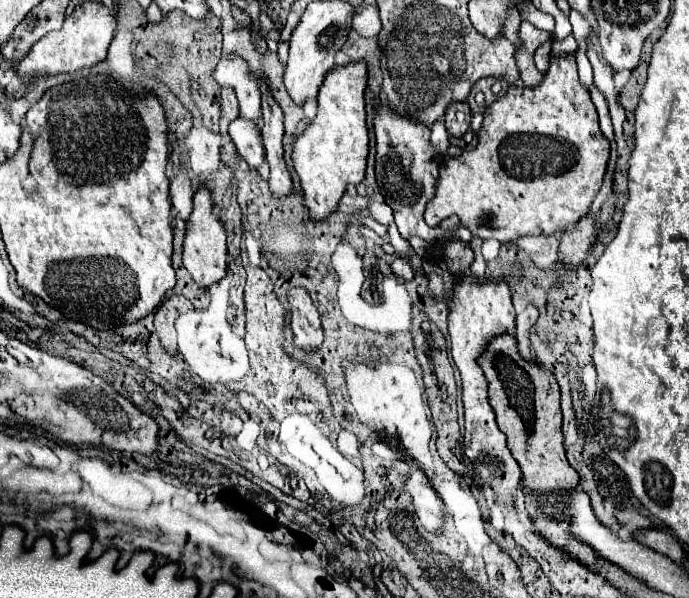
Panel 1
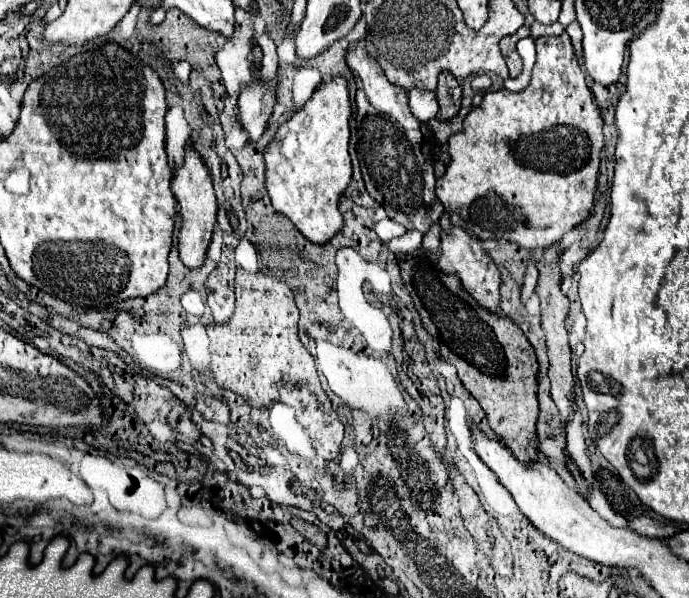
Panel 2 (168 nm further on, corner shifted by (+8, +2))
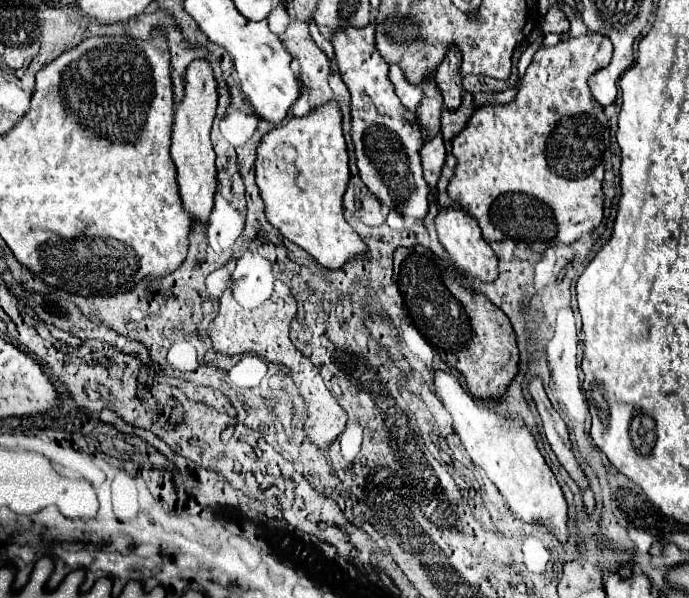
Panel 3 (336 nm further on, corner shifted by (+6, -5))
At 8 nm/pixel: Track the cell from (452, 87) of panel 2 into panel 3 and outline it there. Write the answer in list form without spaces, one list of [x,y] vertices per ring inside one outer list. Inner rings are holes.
[[[451,47],[445,61],[439,65],[435,73],[435,83],[441,89],[443,95],[443,107],[449,111],[455,111],[461,105],[463,85],[461,85],[461,51],[457,47]]]

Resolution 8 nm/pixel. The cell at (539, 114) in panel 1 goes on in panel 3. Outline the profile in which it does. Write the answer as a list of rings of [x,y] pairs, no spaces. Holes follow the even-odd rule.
[[[587,33],[583,37],[577,39],[569,39],[569,41],[559,41],[555,47],[541,47],[535,55],[533,61],[525,73],[525,79],[521,79],[519,83],[519,91],[517,97],[511,103],[505,105],[483,105],[479,107],[469,123],[465,125],[465,129],[453,139],[453,155],[457,157],[457,171],[453,175],[453,179],[449,181],[447,187],[447,195],[457,201],[465,213],[469,213],[481,227],[483,231],[483,239],[487,243],[493,241],[505,241],[505,239],[513,239],[515,243],[525,243],[531,251],[535,253],[543,253],[545,249],[559,245],[559,243],[575,243],[583,233],[589,233],[591,229],[595,229],[601,219],[603,219],[603,191],[601,191],[601,181],[603,181],[603,153],[607,149],[609,143],[609,125],[607,125],[607,117],[603,113],[603,107],[599,107],[599,103],[595,103],[595,97],[591,95],[591,91],[587,91],[587,79],[599,71],[601,67],[607,67],[607,63],[611,61],[613,55],[613,45],[607,37],[597,35],[597,33]]]

